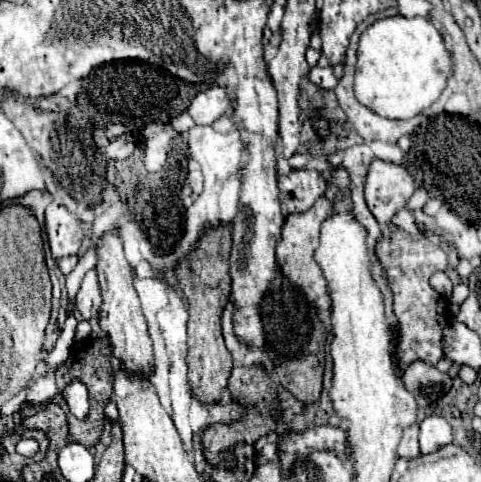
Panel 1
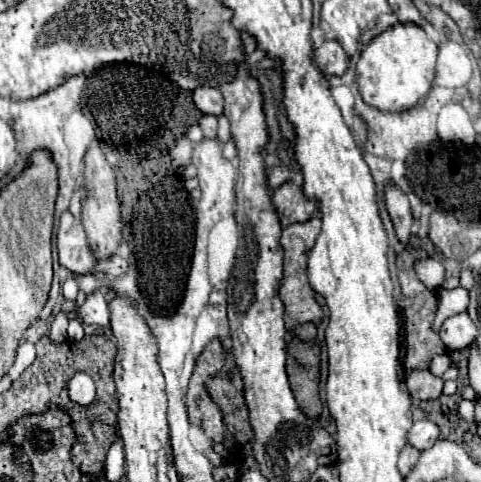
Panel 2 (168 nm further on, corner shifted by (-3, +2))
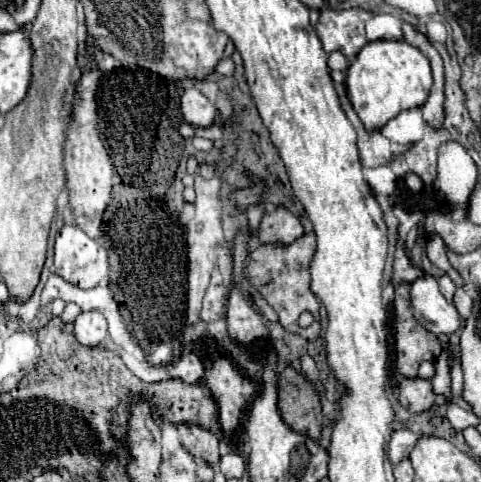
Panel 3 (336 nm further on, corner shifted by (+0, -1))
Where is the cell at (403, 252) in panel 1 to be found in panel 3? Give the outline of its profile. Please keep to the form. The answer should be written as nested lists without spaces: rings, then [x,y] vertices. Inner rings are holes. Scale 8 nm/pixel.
[[[398,284],[394,294],[394,344],[396,344],[396,372],[406,378],[416,378],[418,366],[424,360],[434,362],[442,352],[438,336],[426,332],[418,320],[414,320],[410,308],[410,284]]]

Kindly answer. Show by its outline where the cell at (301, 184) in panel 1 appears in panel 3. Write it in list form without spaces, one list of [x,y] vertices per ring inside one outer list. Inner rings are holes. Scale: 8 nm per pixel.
[[[276,208],[270,214],[264,214],[258,230],[260,244],[282,244],[288,246],[304,234],[304,228],[298,216],[290,214],[286,208]]]

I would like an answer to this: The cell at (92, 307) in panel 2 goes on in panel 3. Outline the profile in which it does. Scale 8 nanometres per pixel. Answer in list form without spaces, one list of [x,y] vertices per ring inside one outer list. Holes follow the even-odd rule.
[[[82,312],[74,322],[74,336],[84,346],[98,346],[108,336],[108,324],[100,312]]]

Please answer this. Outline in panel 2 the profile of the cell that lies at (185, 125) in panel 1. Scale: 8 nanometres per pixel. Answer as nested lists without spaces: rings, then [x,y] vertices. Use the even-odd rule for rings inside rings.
[[[201,115],[199,117],[199,127],[203,129],[205,137],[215,137],[215,133],[217,133],[217,117],[215,115]]]

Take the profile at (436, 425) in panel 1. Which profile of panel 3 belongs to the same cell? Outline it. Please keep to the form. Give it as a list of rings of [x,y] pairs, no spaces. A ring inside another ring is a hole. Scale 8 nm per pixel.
[[[398,430],[392,434],[390,444],[388,444],[388,458],[392,464],[402,462],[404,458],[408,458],[410,448],[416,444],[418,434],[414,434],[412,430]]]

